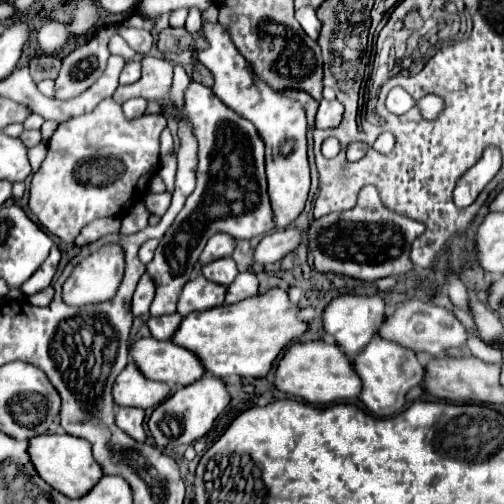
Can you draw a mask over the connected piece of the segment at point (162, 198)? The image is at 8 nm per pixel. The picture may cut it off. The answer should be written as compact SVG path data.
M162 192L162 194L152 194L152 196L146 196L146 206L152 214L158 214L158 216L164 216L164 212L168 210L168 204L172 200L172 194L170 192Z

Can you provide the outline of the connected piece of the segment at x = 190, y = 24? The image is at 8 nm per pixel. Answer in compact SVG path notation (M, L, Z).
M190 8L190 14L188 14L188 18L186 18L186 24L184 24L184 28L186 28L188 32L198 32L198 30L202 28L200 12L198 12L196 8Z

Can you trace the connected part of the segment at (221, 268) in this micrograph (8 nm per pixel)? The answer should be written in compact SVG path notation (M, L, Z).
M226 256L226 258L214 260L212 264L202 264L202 274L210 282L230 286L238 274L238 268L236 268L236 262L230 256Z

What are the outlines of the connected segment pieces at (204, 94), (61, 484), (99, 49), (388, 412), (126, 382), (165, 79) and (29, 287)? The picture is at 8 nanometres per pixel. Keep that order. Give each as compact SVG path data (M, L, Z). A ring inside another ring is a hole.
M190 82L186 90L184 110L194 126L194 136L198 138L198 182L174 224L160 240L150 268L146 268L156 284L156 298L150 306L152 316L176 312L178 294L190 280L192 268L210 236L226 232L236 240L250 240L260 234L270 234L276 228L266 192L264 142L256 128L246 118L224 106L210 88L198 82Z
M42 434L30 440L28 456L38 476L68 498L84 496L102 478L102 470L92 458L90 444L84 438L74 438L70 434Z
M116 24L102 26L86 44L78 46L62 60L62 68L54 80L54 98L76 98L102 76L110 56L108 40L116 34L116 30Z
M372 338L372 344L368 344L368 348L360 352L360 356L352 358L352 364L354 372L362 380L362 390L358 398L378 418L388 418L398 414L406 404L406 392L418 386L424 378L424 366L420 364L420 360L412 350L382 338Z
M128 362L112 386L112 398L116 406L134 406L142 410L158 406L168 398L168 394L168 384L146 380L132 362Z
M142 56L142 76L130 86L118 86L114 92L114 100L118 104L124 104L130 98L142 96L146 100L158 100L168 110L174 112L174 106L168 98L170 86L172 86L172 64L160 58Z
M52 246L50 256L44 260L44 264L38 268L38 272L32 274L32 278L28 278L26 284L22 284L22 288L20 288L22 294L30 296L30 294L36 294L36 292L44 290L46 286L50 286L50 282L56 274L58 262L60 262L60 250L58 250L58 246Z

